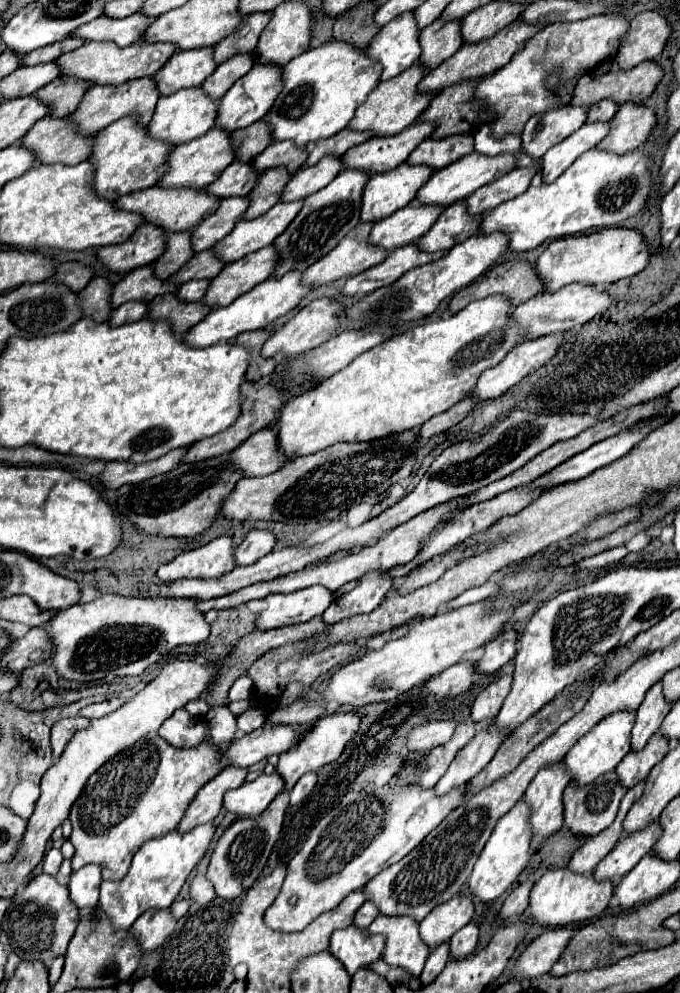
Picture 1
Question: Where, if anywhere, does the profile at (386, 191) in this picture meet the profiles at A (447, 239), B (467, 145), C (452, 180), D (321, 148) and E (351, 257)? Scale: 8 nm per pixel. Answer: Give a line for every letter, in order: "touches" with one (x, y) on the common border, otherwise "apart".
A: apart
B: touches (421, 163)
C: touches (423, 185)
D: apart
E: touches (368, 221)

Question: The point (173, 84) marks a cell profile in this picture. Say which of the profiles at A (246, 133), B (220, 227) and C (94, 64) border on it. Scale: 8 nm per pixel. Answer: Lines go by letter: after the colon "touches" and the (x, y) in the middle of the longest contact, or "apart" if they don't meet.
A: apart
B: apart
C: touches (165, 63)

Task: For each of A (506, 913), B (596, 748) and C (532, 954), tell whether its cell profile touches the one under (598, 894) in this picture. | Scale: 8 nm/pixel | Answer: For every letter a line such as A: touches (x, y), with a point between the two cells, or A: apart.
A: touches (529, 894)
B: apart
C: touches (561, 926)

